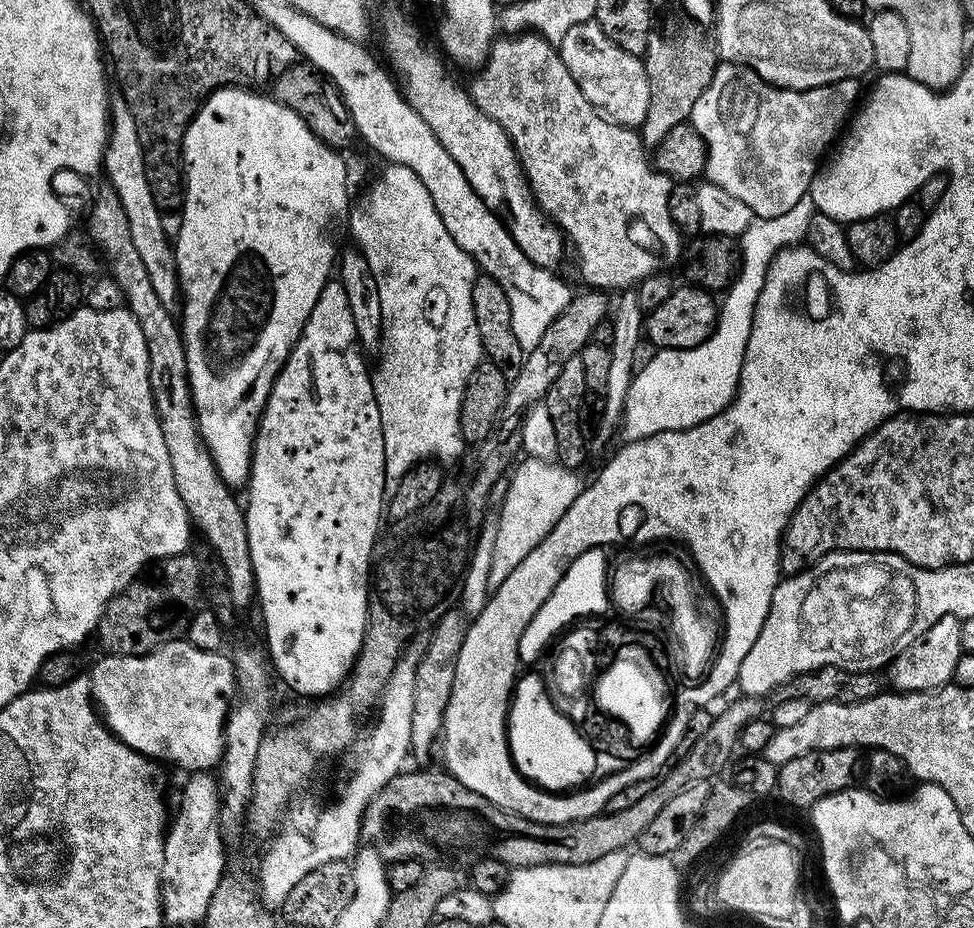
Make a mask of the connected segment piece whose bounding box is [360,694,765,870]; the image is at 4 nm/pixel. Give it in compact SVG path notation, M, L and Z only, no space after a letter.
M737 695L737 700L729 699L722 714L711 717L704 728L704 733L688 748L688 753L677 759L671 765L672 773L665 780L656 780L654 790L646 794L634 806L627 810L617 812L603 811L599 816L591 816L585 820L571 820L569 824L539 824L537 820L527 820L517 812L508 812L500 808L494 802L482 798L474 790L462 786L447 770L440 772L408 772L401 770L366 806L362 826L360 827L360 839L365 845L371 846L378 852L385 862L394 860L419 860L421 862L436 862L445 852L448 856L456 856L459 852L474 852L477 857L489 856L505 864L508 870L514 868L529 868L530 866L542 866L543 864L589 864L598 862L605 854L625 851L629 846L639 841L642 830L650 826L650 821L662 811L662 806L674 798L674 794L682 794L686 786L694 786L703 780L711 781L715 772L723 770L732 751L737 751L742 730L750 722L761 719L765 715L765 701L758 696Z

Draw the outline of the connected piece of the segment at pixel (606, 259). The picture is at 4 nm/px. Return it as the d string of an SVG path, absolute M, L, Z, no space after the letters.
M531 30L523 34L508 34L503 38L505 40L500 40L501 38L493 39L492 51L488 53L488 59L484 61L479 71L473 75L477 76L473 78L472 85L467 85L466 91L478 106L478 110L482 110L490 118L494 118L494 122L498 122L498 126L502 126L506 130L506 134L518 154L522 170L526 174L532 196L536 199L536 205L564 233L571 251L572 248L576 251L576 264L580 267L580 276L588 283L585 285L596 290L609 290L608 288L628 290L638 285L648 276L659 273L665 267L663 264L672 264L675 260L677 263L682 256L682 237L674 226L668 209L668 199L672 193L674 182L666 174L656 171L650 163L649 153L645 149L639 131L616 124L588 101L586 94L582 94L582 90L578 90L578 82L574 82L574 78L570 78L570 70L566 70L557 45L553 41L545 40L544 37L536 35Z

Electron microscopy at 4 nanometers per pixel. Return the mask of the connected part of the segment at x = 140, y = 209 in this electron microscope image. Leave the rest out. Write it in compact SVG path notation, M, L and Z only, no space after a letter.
M116 94L110 100L110 123L108 126L108 143L104 145L103 175L108 175L107 187L122 204L122 214L130 226L130 239L134 242L134 250L138 250L138 258L142 258L142 266L146 266L146 274L150 274L150 282L162 301L162 306L169 310L177 307L181 299L180 279L176 273L176 253L170 236L164 233L162 209L156 203L154 194L150 194L150 184L146 182L146 166L142 158L142 142L138 142L138 130L134 126L134 118L126 106L124 97Z

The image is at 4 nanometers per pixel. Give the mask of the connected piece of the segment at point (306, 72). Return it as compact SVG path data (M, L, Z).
M299 62L292 64L285 72L280 72L271 81L270 95L282 106L294 110L302 122L306 122L308 129L320 139L326 146L337 150L344 150L356 136L356 127L352 116L346 110L344 100L340 97L340 91L324 73L319 72L313 64Z

